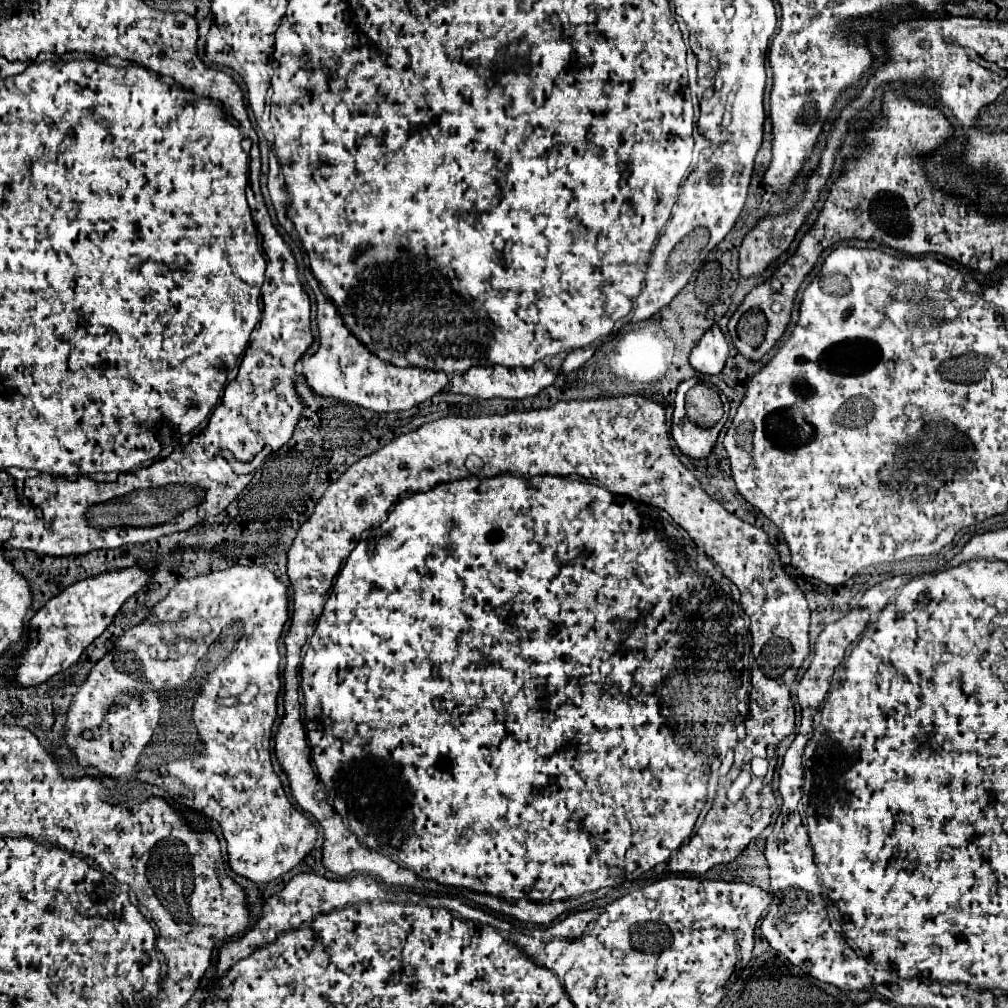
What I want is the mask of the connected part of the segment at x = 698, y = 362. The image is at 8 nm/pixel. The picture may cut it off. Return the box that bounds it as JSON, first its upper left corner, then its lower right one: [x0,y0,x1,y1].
[690,326,728,376]

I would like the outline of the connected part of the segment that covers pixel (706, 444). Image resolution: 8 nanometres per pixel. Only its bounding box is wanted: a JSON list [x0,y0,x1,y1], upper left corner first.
[672,378,722,460]

